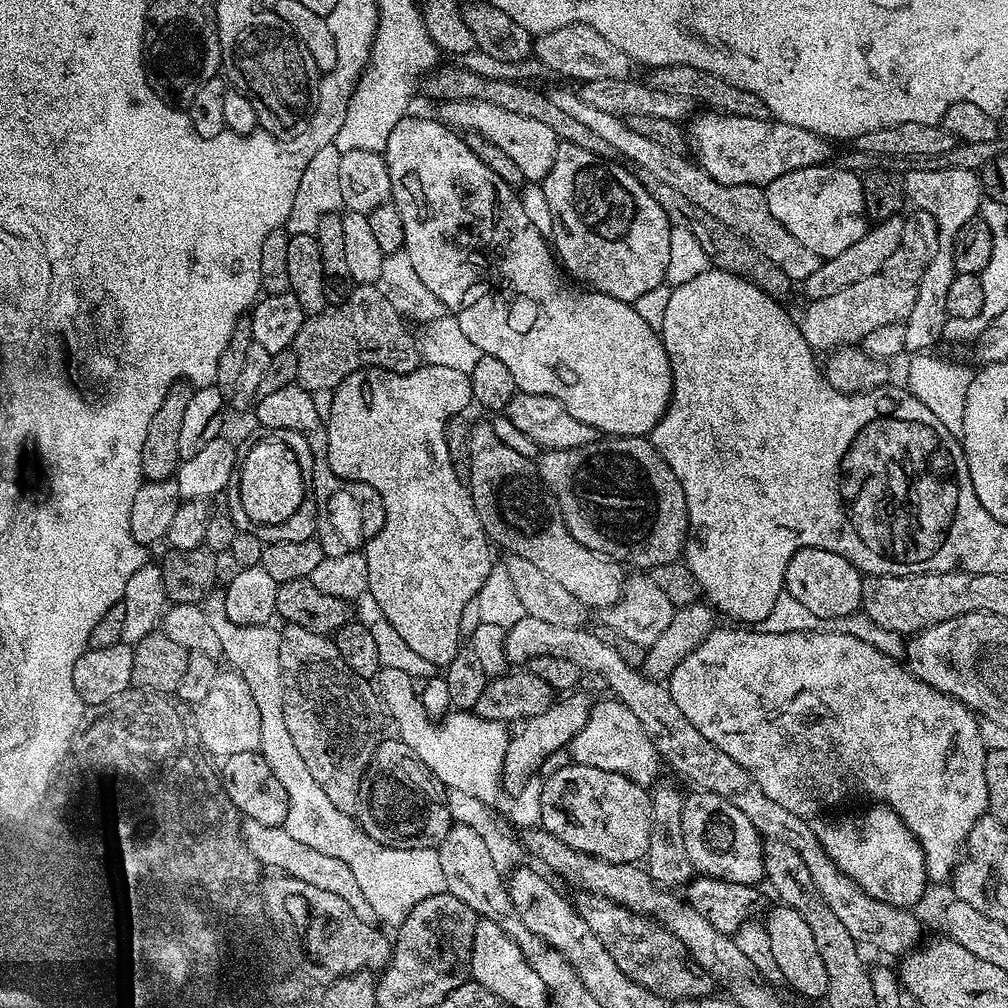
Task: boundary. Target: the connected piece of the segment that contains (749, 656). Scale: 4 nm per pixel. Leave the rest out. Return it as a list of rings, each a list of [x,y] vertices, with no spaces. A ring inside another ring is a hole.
[[[728,626],[732,628],[713,627],[708,636],[694,649],[668,677],[667,688],[674,698],[674,703],[682,710],[692,726],[714,742],[722,754],[730,754],[738,766],[742,766],[762,786],[762,790],[778,806],[786,806],[794,814],[805,818],[819,817],[820,808],[832,808],[843,802],[847,796],[856,796],[865,792],[873,796],[873,801],[887,806],[906,822],[906,826],[914,834],[914,838],[922,846],[926,858],[926,870],[929,881],[947,881],[962,859],[970,830],[974,830],[974,822],[978,822],[988,812],[988,791],[986,790],[986,774],[984,758],[986,749],[980,733],[980,720],[972,709],[966,707],[961,700],[954,700],[934,686],[924,684],[912,675],[903,663],[893,657],[885,656],[874,644],[869,644],[863,635],[855,631],[824,632],[787,632],[786,634],[770,634],[763,630],[753,630],[748,626]]]

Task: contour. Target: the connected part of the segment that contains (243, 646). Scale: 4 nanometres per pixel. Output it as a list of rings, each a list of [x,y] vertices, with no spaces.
[[[216,598],[207,601],[206,611],[217,636],[229,636],[234,643],[240,644],[238,671],[253,688],[254,702],[258,702],[258,718],[262,718],[262,738],[258,750],[266,762],[270,762],[270,770],[274,770],[288,795],[286,827],[290,838],[298,838],[298,842],[311,846],[313,850],[322,850],[322,854],[330,854],[332,858],[346,862],[358,878],[358,888],[372,907],[373,917],[399,926],[418,902],[445,891],[439,851],[436,848],[382,846],[367,836],[363,827],[351,820],[353,817],[349,813],[338,810],[330,802],[322,787],[314,782],[313,775],[308,770],[304,772],[306,765],[302,762],[302,754],[298,754],[294,738],[290,738],[290,730],[286,730],[282,670],[278,666],[279,631],[272,626],[236,624],[226,614],[223,603]]]

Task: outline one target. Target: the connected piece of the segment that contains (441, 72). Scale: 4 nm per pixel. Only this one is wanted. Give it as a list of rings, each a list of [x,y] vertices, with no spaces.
[[[437,67],[428,73],[422,84],[422,92],[428,96],[433,96],[436,102],[446,100],[485,100],[494,102],[494,106],[502,106],[502,110],[510,110],[510,114],[522,114],[522,118],[535,118],[537,122],[543,122],[554,130],[557,141],[565,140],[574,142],[574,146],[582,146],[582,150],[590,150],[590,154],[601,158],[608,158],[613,155],[612,147],[603,138],[598,138],[598,134],[593,134],[583,122],[578,122],[570,118],[570,114],[558,106],[554,106],[551,95],[539,92],[536,88],[527,88],[516,80],[494,80],[479,71],[471,72],[468,68],[443,68]]]

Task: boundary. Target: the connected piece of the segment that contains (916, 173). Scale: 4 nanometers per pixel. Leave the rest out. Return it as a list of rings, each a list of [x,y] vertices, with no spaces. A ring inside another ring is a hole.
[[[909,167],[903,173],[904,195],[907,203],[913,209],[921,212],[928,212],[934,218],[934,222],[938,226],[938,234],[940,235],[940,245],[934,254],[932,260],[927,261],[923,265],[924,273],[920,276],[920,284],[916,288],[916,301],[914,302],[914,310],[910,310],[907,320],[903,321],[906,330],[905,349],[912,354],[920,354],[925,350],[932,350],[936,343],[944,336],[944,327],[950,324],[950,317],[946,310],[946,293],[950,291],[950,282],[958,274],[954,263],[953,249],[948,249],[948,243],[971,222],[977,219],[982,203],[982,180],[976,172],[970,170],[914,170]]]

